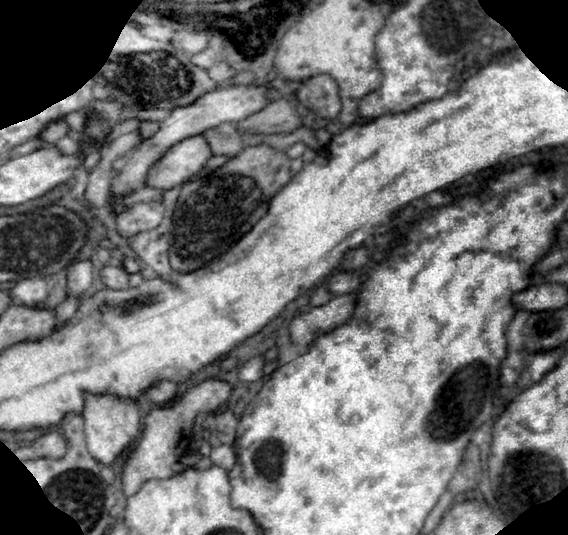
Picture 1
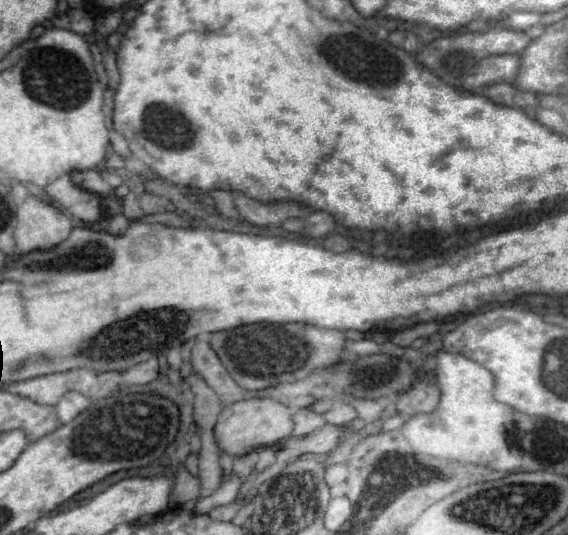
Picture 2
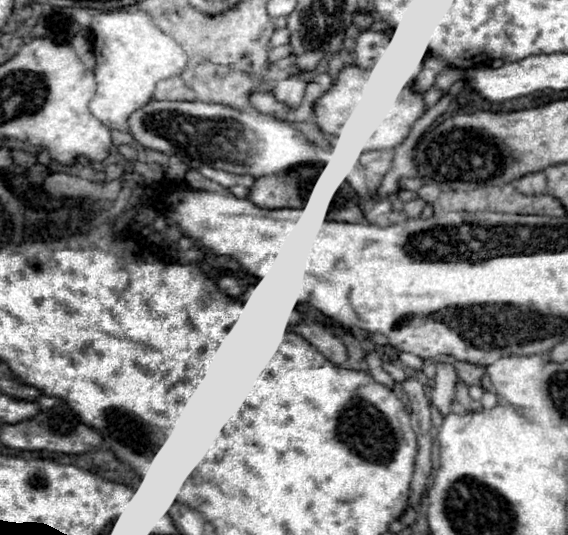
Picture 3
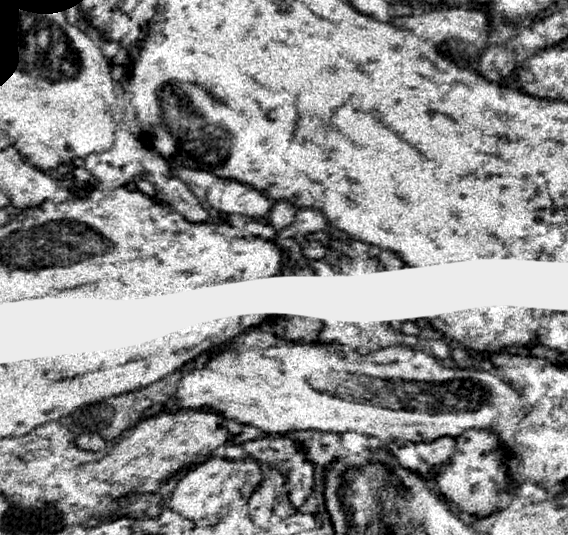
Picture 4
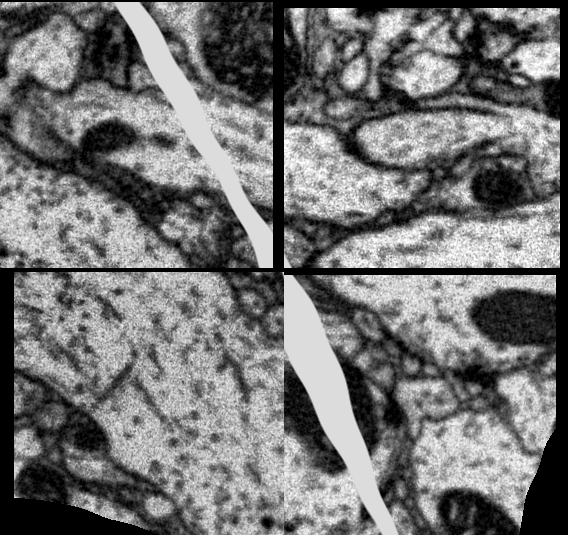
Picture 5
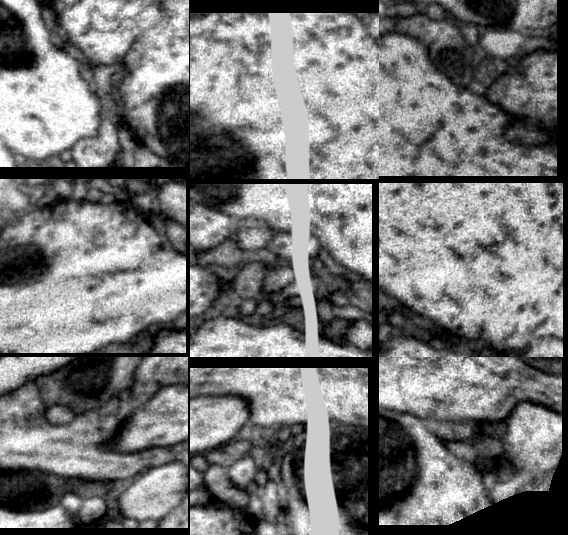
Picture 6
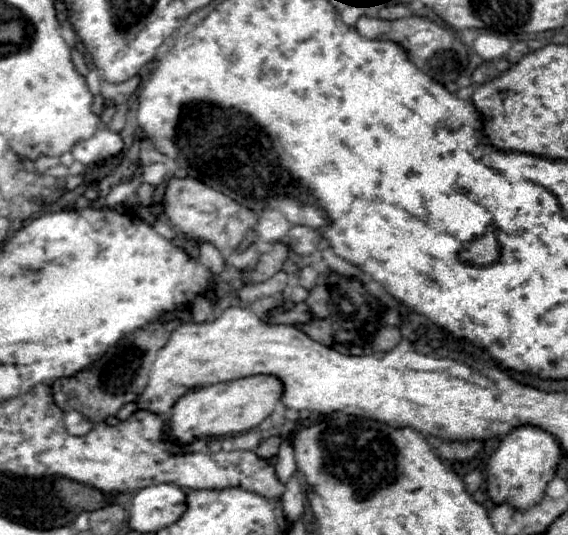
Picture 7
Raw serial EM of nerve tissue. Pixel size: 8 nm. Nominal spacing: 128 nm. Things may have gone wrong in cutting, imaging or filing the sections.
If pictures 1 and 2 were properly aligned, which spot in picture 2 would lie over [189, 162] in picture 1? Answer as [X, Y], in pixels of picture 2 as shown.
[274, 409]

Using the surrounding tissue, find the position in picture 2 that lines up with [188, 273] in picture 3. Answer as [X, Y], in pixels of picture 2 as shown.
[363, 236]

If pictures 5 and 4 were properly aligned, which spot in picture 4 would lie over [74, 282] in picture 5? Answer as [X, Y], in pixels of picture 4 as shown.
[493, 201]

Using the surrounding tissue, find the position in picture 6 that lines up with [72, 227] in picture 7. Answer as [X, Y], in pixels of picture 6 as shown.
[64, 223]

